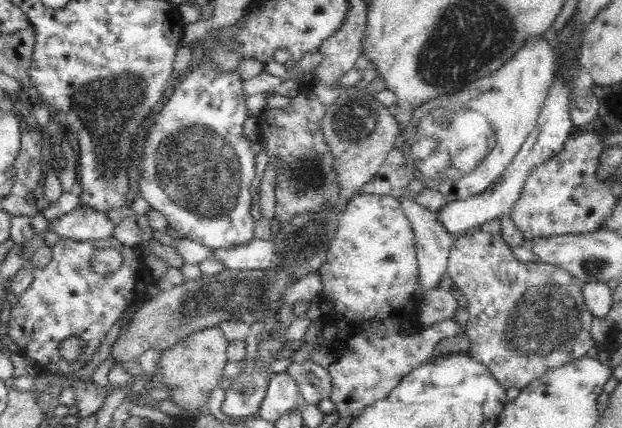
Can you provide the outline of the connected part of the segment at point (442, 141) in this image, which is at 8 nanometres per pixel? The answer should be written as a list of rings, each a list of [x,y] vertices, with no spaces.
[[[542,35],[529,38],[513,57],[489,76],[474,82],[470,92],[446,94],[438,100],[428,100],[411,110],[411,119],[402,133],[402,149],[408,152],[408,160],[416,168],[416,176],[424,187],[438,190],[446,196],[447,203],[466,200],[486,192],[513,161],[537,120],[546,102],[556,71],[556,50]]]

